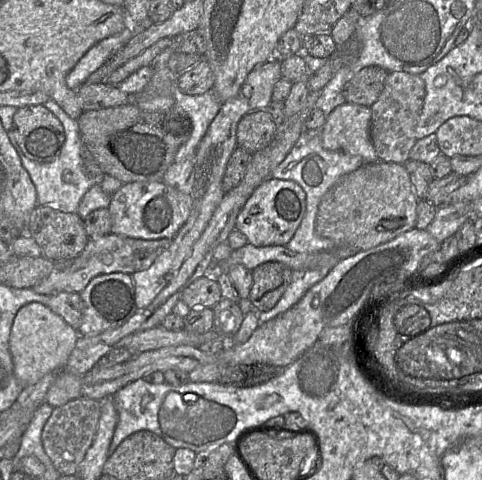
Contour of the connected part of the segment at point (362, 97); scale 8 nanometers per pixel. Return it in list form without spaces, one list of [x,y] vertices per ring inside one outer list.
[[[378,66],[361,69],[344,86],[345,102],[371,107],[380,96],[388,74]]]

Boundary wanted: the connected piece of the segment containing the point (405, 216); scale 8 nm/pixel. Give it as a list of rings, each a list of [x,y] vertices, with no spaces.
[[[376,161],[364,163],[357,170],[344,175],[321,199],[315,221],[315,231],[331,239],[338,246],[365,251],[389,242],[415,228],[417,219],[417,198],[410,176],[404,165]]]

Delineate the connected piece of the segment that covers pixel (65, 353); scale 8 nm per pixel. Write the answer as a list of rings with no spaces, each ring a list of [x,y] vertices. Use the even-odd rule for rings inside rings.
[[[31,302],[22,306],[14,319],[9,340],[18,381],[24,387],[31,386],[46,374],[63,369],[78,338],[78,330],[68,325],[46,305]]]

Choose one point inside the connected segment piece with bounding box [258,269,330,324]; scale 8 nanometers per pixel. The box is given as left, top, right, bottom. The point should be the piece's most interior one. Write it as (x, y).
(302, 280)

